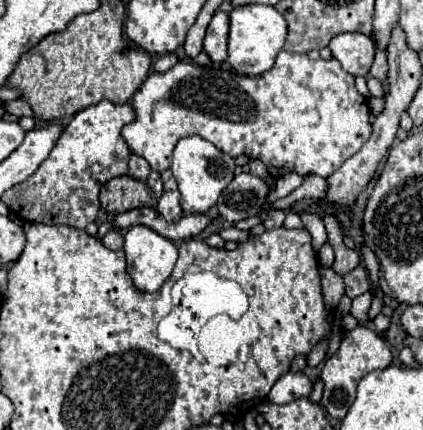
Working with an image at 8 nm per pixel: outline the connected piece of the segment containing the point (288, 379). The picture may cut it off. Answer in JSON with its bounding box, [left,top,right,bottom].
[268,372,312,404]

